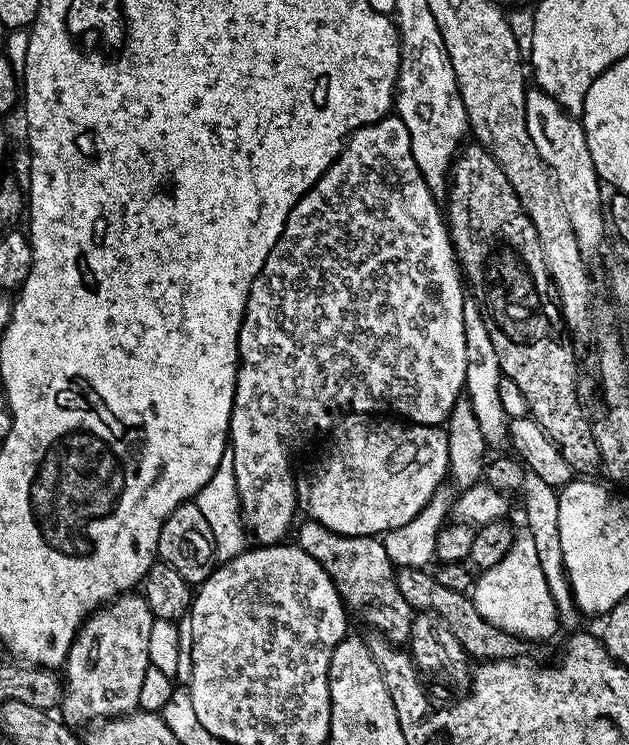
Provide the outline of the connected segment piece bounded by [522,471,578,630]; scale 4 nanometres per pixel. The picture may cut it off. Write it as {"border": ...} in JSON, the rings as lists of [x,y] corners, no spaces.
{"border":[[[525,471],[523,496],[524,520],[528,523],[526,535],[534,538],[534,551],[538,554],[542,574],[546,574],[546,586],[550,586],[550,594],[556,603],[556,615],[560,617],[560,623],[565,629],[567,627],[568,630],[575,629],[577,627],[578,609],[575,600],[572,598],[572,585],[568,582],[568,571],[564,568],[564,559],[562,558],[562,542],[565,537],[560,533],[562,522],[558,518],[560,497],[557,489],[546,486],[546,482],[542,482],[542,478],[538,478],[532,472]]]}

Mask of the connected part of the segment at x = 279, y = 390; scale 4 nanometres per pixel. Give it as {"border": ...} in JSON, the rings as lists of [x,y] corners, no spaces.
{"border":[[[389,114],[378,122],[357,128],[348,137],[344,149],[318,178],[318,182],[290,210],[274,250],[266,258],[248,291],[248,305],[244,321],[240,324],[240,359],[236,370],[236,393],[232,403],[232,417],[228,423],[230,451],[234,458],[234,482],[238,486],[238,498],[242,519],[257,545],[279,544],[285,539],[292,524],[292,511],[298,508],[298,488],[292,485],[292,455],[296,448],[319,432],[331,433],[342,414],[395,414],[414,424],[440,426],[447,421],[456,400],[465,391],[466,334],[464,333],[464,302],[466,290],[452,250],[448,228],[437,197],[420,177],[418,166],[412,157],[410,134],[399,116]]]}

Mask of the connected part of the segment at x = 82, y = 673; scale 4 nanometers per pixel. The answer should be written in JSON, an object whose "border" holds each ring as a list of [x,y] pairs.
{"border":[[[140,594],[117,596],[85,619],[68,651],[68,677],[63,677],[58,705],[58,716],[63,723],[76,729],[83,724],[131,716],[140,708],[142,678],[146,678],[146,670],[150,667],[150,626],[153,619]]]}

